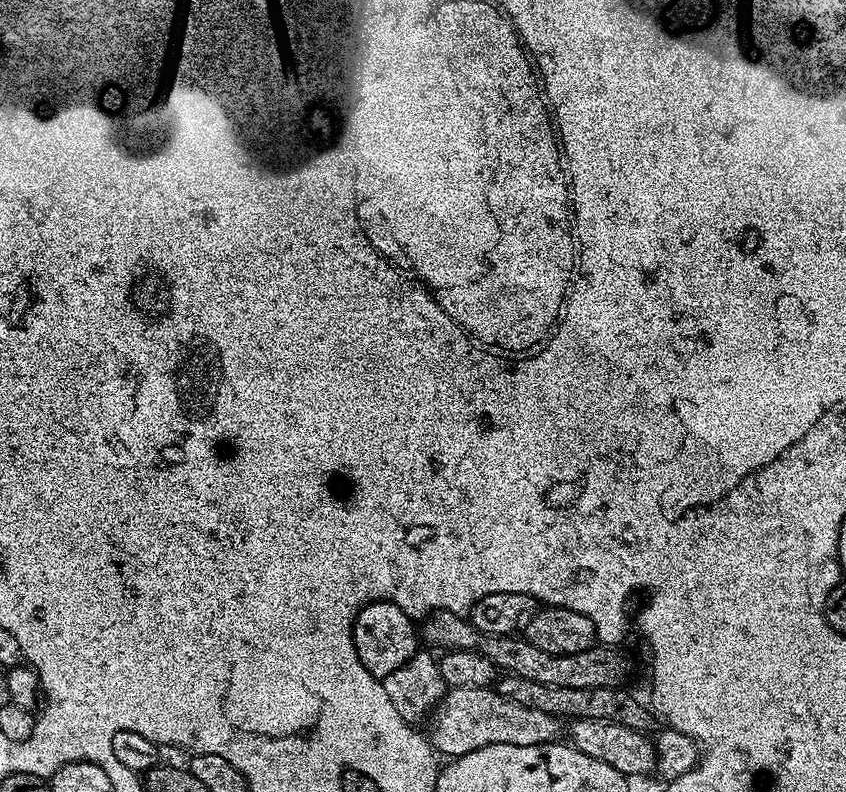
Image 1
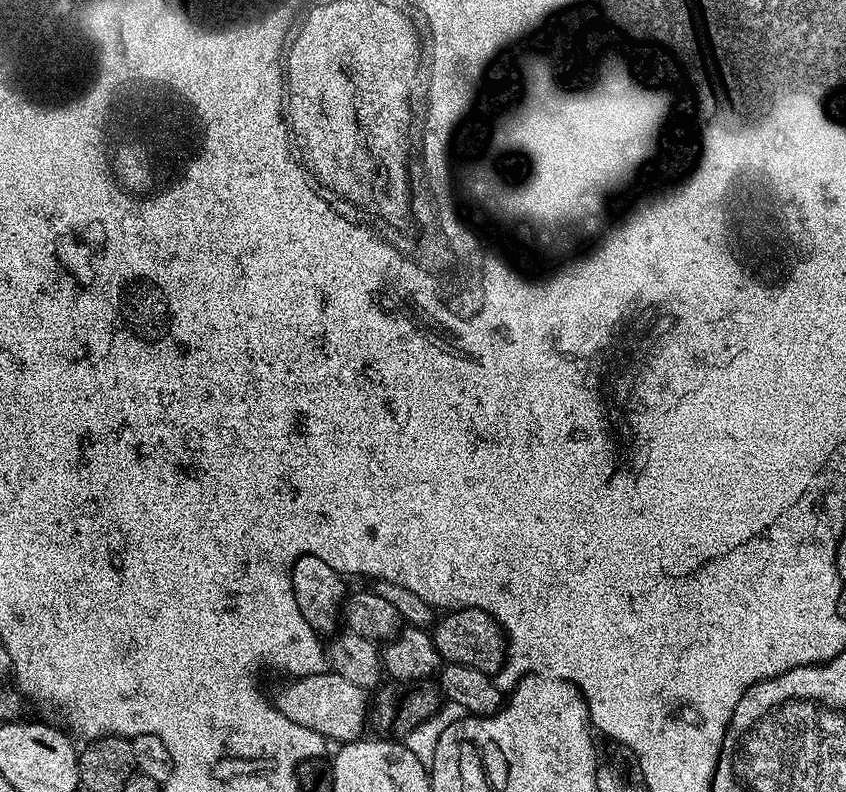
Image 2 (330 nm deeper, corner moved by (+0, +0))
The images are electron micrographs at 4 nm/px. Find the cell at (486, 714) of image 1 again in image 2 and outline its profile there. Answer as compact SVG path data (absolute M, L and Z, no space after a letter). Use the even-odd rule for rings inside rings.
M325 670L309 671L306 676L298 676L287 681L274 695L274 707L290 722L307 728L309 733L325 736L328 740L337 740L337 745L350 744L365 735L364 727L370 724L370 696L367 691L354 682L346 682L342 674Z

